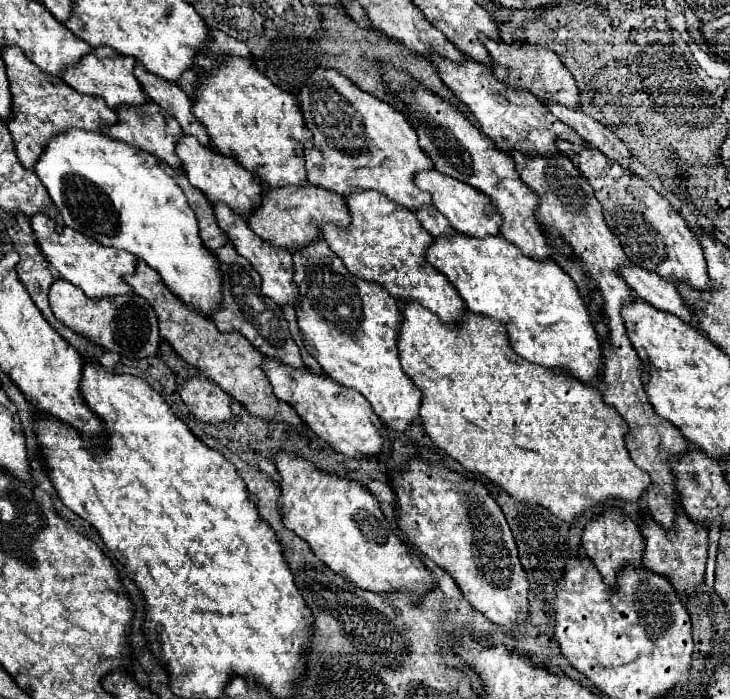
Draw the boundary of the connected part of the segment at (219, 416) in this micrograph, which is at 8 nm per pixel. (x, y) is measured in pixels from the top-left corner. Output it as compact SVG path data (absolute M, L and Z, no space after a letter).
M193 376L181 382L179 396L187 408L207 424L221 424L231 418L229 396L205 376Z

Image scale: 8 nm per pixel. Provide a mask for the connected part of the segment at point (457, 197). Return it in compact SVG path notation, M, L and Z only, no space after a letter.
M423 170L423 172L415 174L415 186L431 194L433 206L451 222L451 226L457 232L463 232L463 234L475 236L475 238L485 238L485 236L497 236L499 234L501 216L497 212L487 214L485 208L489 208L489 198L483 196L479 190L475 192L475 188L471 188L469 184L463 184L463 182L459 182L451 176L445 176L437 170Z

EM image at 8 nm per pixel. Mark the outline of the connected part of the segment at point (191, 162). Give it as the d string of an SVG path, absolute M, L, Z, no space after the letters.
M183 134L177 144L175 144L175 152L185 168L185 174L189 178L189 182L199 188L211 202L223 202L227 204L231 210L249 216L253 208L259 206L261 202L261 184L255 180L255 176L251 172L247 172L237 160L219 154L215 148L211 146L203 146L199 144L193 136Z

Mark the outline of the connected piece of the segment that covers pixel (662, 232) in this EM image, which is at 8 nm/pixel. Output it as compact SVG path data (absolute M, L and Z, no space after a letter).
M557 140L557 148L561 154L571 158L571 162L593 186L595 198L603 206L603 216L609 230L619 238L627 258L633 264L647 268L667 278L669 282L689 282L693 288L699 290L711 288L699 240L687 228L687 222L681 218L681 214L675 212L673 206L659 192L655 192L641 176L623 170L619 164L603 156L593 146L579 146L567 140Z

